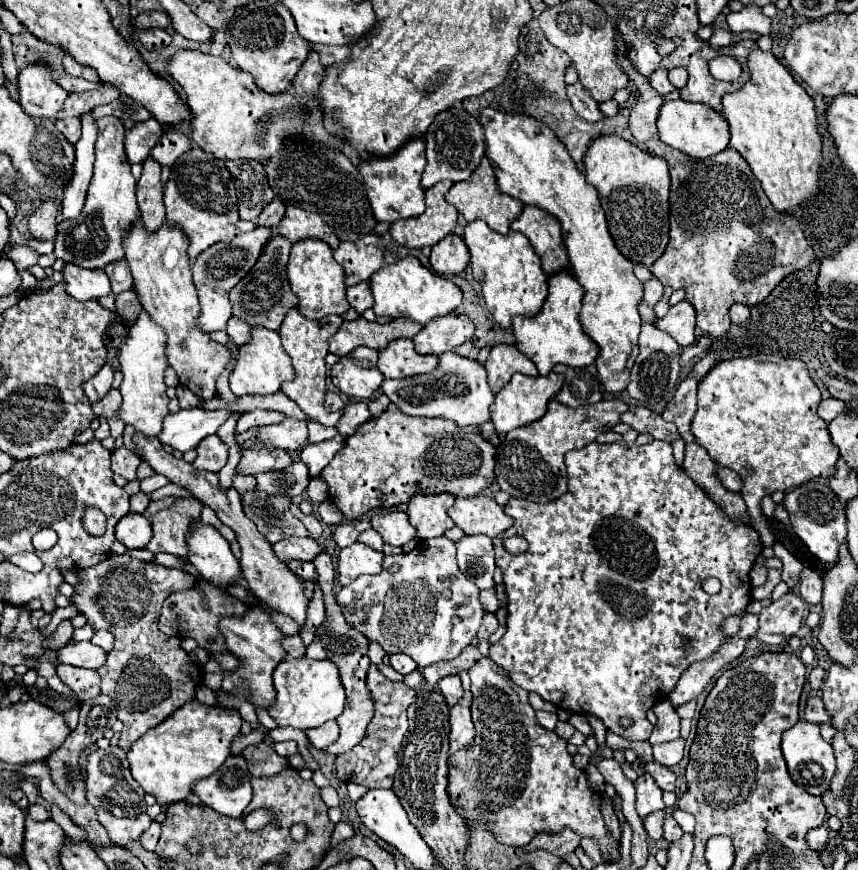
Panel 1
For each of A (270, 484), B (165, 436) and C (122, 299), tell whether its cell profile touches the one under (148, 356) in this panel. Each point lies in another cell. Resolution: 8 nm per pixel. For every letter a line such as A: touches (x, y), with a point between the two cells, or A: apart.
A: apart
B: touches (162, 424)
C: touches (138, 316)

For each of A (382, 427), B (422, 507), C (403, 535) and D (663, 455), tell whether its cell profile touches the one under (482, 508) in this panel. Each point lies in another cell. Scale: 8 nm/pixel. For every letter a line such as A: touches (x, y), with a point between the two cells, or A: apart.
A: touches (468, 497)
B: touches (449, 514)
C: apart
D: touches (508, 527)

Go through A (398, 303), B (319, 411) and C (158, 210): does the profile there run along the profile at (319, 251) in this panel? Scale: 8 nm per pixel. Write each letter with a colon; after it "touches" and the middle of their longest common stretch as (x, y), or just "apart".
A: apart
B: touches (316, 319)
C: apart

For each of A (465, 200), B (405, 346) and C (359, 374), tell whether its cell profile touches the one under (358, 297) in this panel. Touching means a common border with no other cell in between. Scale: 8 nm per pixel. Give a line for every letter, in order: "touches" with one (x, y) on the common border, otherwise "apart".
A: apart
B: apart
C: apart

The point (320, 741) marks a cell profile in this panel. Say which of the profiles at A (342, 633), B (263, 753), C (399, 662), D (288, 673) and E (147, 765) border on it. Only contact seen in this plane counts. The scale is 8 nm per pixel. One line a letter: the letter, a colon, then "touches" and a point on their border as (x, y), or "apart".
A: touches (339, 734)
B: apart
C: apart
D: touches (321, 724)
E: apart

